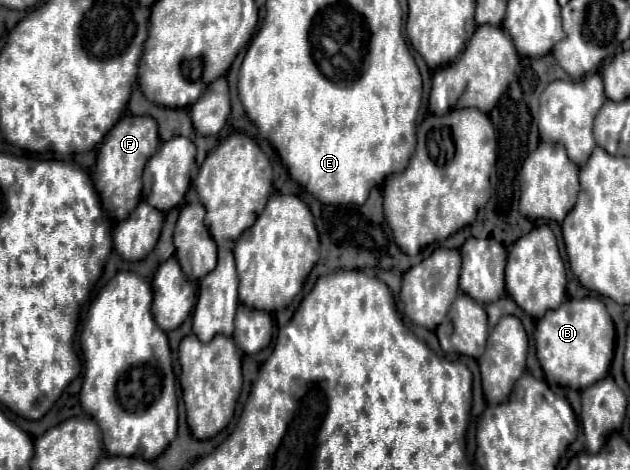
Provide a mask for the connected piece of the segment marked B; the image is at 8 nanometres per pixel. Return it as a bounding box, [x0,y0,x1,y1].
[536,297,614,389]

